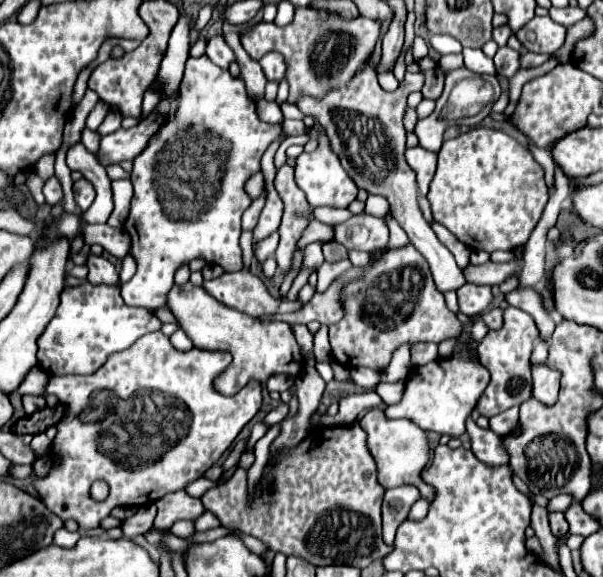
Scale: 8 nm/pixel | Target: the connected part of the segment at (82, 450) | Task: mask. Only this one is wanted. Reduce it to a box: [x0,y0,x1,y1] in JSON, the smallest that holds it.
[35,331,261,529]

